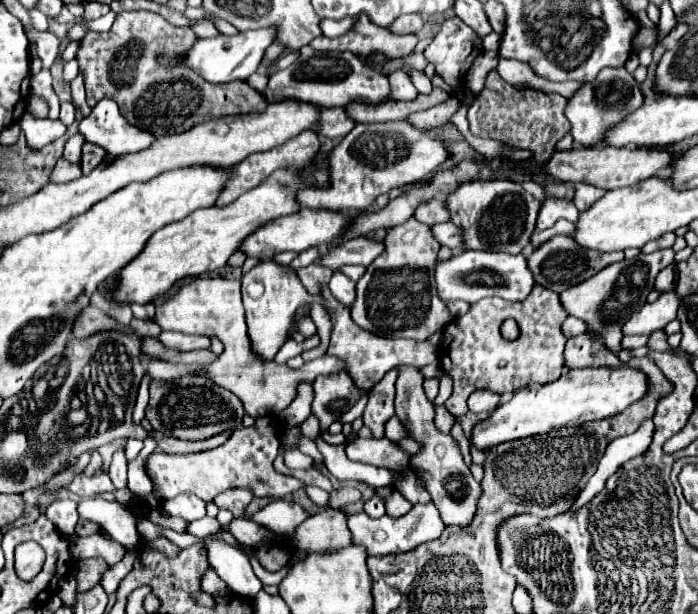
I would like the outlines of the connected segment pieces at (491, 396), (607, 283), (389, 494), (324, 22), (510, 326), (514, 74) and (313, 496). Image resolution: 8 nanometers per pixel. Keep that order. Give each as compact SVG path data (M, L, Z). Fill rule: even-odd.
M478 390L478 392L472 392L468 398L468 408L470 408L470 412L476 412L476 414L492 412L498 404L500 404L500 394L496 394L496 392Z
M668 248L668 250L658 250L652 254L640 254L634 260L610 264L602 272L594 274L590 280L564 290L560 294L562 306L566 308L566 312L570 316L584 320L586 326L592 332L596 332L602 338L602 342L618 356L622 350L620 342L624 336L622 324L626 324L626 316L630 316L630 306L632 306L632 312L634 312L634 308L642 308L648 292L654 290L656 274L672 262L674 262L674 250ZM614 282L616 282L616 286L614 286Z
M380 486L376 488L376 496L380 496L386 504L386 514L396 518L396 516L404 516L412 504L394 488L394 486Z
M346 17L342 20L333 20L329 18L324 18L320 22L320 28L322 34L329 38L335 38L345 34L352 28L355 23L355 18Z
M508 318L508 320L504 320L504 324L502 324L502 336L506 338L506 340L514 340L514 338L518 338L518 324L516 324L516 320L512 320L512 318Z
M500 58L498 66L496 66L498 74L514 84L514 86L530 86L532 90L542 90L542 92L558 92L564 98L568 98L572 94L572 90L580 88L580 82L572 82L572 86L562 86L560 82L552 82L546 80L542 76L538 76L532 66L528 66L526 62L520 60L510 60L510 58Z
M308 486L306 488L310 500L316 504L316 506L326 506L330 502L330 494L326 490L320 490L320 488L314 488L314 486Z

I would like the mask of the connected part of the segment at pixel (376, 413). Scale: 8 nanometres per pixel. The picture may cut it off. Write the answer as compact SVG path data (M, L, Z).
M392 368L370 390L368 404L364 408L362 420L372 430L374 438L382 438L384 436L384 424L390 418L390 414L394 414L394 392L396 392L394 380L396 378L398 378L398 368Z

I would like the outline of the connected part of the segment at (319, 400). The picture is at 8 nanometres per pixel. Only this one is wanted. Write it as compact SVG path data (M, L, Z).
M348 374L338 376L318 376L314 380L314 402L312 412L320 420L320 428L326 430L340 414L348 412L362 396L368 392L360 392L360 388L350 380Z

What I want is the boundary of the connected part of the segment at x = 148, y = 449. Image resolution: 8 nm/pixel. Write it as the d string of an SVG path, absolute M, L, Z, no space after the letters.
M152 438L143 441L144 446L136 459L128 462L127 487L136 495L143 496L152 491L152 482L144 470L146 458L157 449Z

